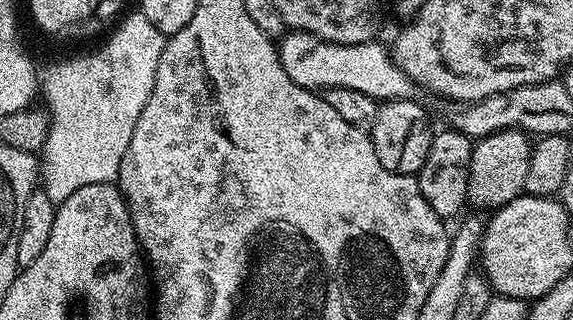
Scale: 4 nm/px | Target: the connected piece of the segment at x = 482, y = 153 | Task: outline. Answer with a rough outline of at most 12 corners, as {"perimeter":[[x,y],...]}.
{"perimeter":[[499,130],[471,148],[470,205],[494,212],[526,191],[533,142]]}

